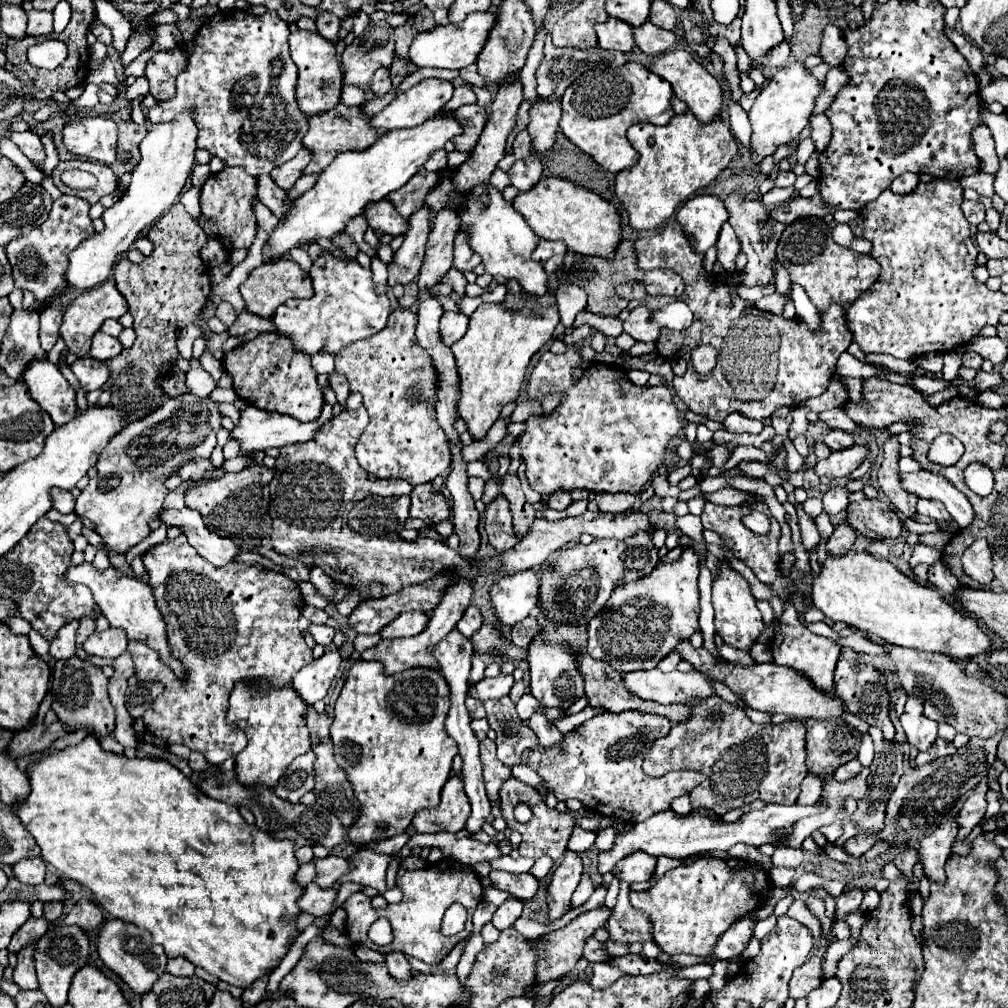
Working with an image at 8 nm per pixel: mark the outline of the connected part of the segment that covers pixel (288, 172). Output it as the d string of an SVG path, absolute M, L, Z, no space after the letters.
M303 148L293 160L289 160L287 164L281 164L281 168L275 168L275 172L271 172L271 178L283 190L291 190L295 186L295 182L303 176L303 170L309 162L311 162L311 152L307 152L307 148Z

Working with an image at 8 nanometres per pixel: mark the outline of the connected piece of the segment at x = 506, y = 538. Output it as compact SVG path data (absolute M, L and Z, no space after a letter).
M499 494L495 500L491 500L487 504L487 508L485 508L485 530L487 530L491 546L499 552L513 548L519 542L515 538L513 524L511 524L509 502L503 494Z

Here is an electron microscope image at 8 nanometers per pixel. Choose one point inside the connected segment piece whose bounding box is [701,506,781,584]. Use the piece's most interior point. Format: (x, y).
(759, 552)

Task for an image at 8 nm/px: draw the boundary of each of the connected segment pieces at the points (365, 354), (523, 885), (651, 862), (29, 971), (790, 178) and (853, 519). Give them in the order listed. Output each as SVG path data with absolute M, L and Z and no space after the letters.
M395 308L391 312L387 328L383 328L383 332L371 336L369 340L359 340L359 342L343 348L343 352L339 352L335 356L335 372L343 374L349 380L351 392L359 392L363 396L363 404L371 418L369 426L365 428L363 436L355 448L359 464L367 472L375 474L377 478L403 478L411 486L437 478L451 464L449 442L435 416L439 378L437 378L435 366L431 364L431 356L427 354L425 348L421 348L417 344L415 326L417 326L415 312Z
M493 870L489 874L489 880L495 888L509 892L513 898L519 900L527 900L533 898L539 886L539 880L533 878L531 874L511 874L511 872L503 872L503 870Z
M635 852L619 860L619 864L615 864L613 876L627 884L647 882L655 870L655 864L657 864L655 856L647 856L647 852Z
M37 940L25 944L19 952L17 952L17 966L13 972L13 982L17 986L21 986L21 990L34 990L38 989L38 980L35 971L35 960L33 960L33 952L35 952L35 944Z
M779 170L777 172L777 178L775 178L775 186L787 188L787 186L793 186L795 180L797 180L797 176L791 170Z
M865 498L847 506L847 520L859 534L871 540L899 538L903 534L903 524L897 514L883 504L879 498Z

